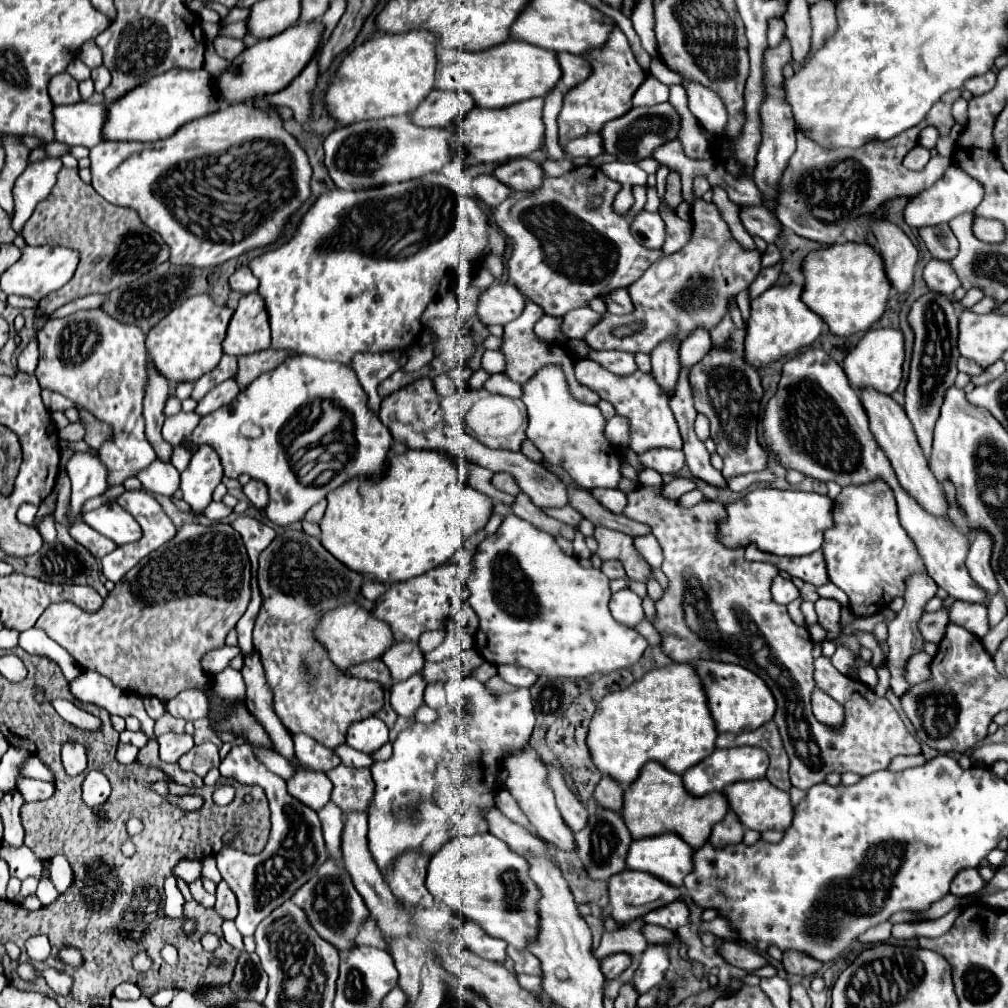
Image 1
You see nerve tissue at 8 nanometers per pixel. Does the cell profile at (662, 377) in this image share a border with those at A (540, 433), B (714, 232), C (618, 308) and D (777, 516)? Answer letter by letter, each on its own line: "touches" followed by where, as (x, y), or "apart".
A: apart
B: touches (663, 342)
C: apart
D: apart

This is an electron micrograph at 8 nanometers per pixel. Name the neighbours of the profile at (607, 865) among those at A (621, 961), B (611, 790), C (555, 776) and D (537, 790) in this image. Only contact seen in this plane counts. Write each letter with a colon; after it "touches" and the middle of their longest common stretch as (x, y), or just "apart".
A: apart
B: touches (608, 808)
C: touches (585, 824)
D: touches (575, 842)

